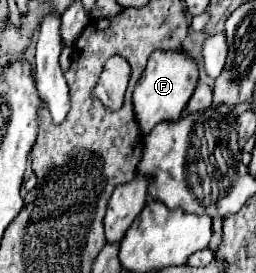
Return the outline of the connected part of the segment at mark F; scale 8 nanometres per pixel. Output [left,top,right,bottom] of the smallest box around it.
[134,51,198,135]

